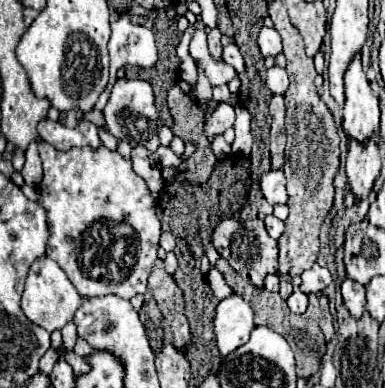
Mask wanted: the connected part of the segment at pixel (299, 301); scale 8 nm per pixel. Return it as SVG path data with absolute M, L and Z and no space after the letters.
M294 289L294 293L286 299L286 303L288 303L288 307L290 307L292 313L304 313L306 307L308 307L308 297L302 291Z

